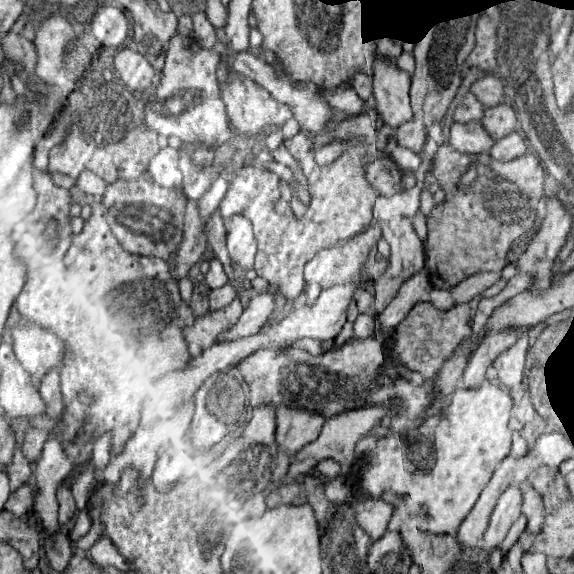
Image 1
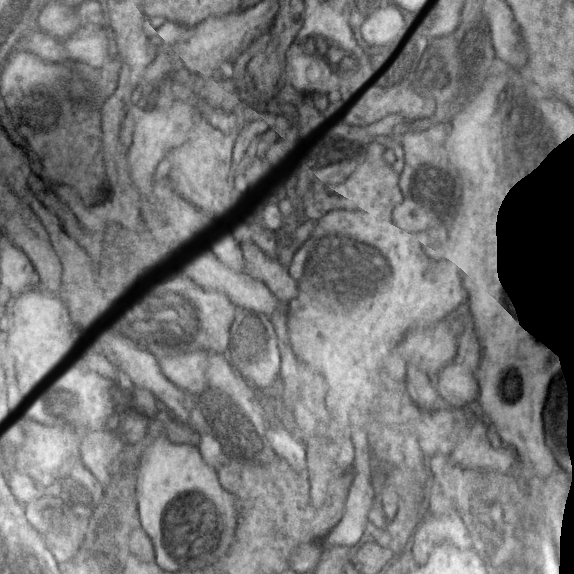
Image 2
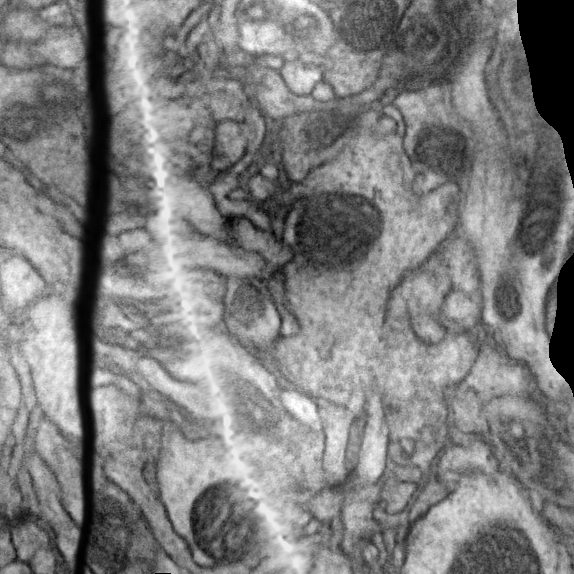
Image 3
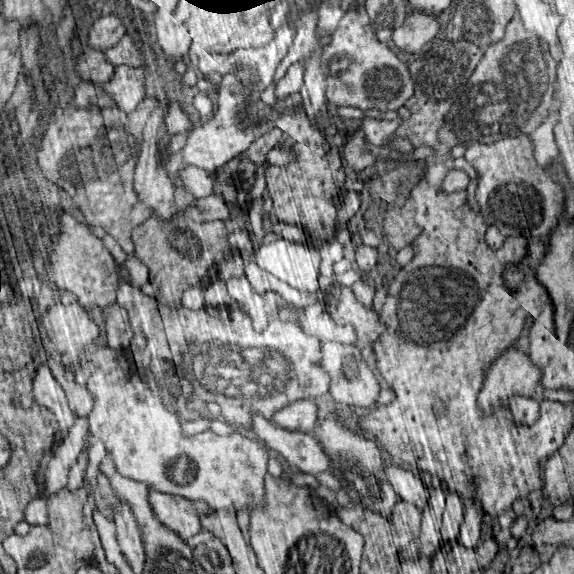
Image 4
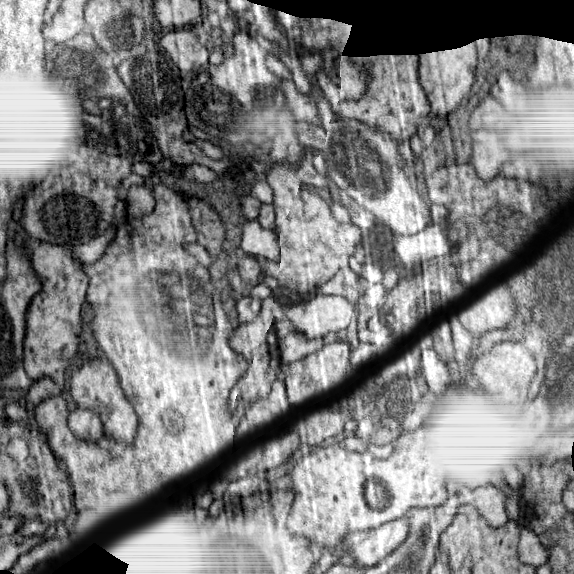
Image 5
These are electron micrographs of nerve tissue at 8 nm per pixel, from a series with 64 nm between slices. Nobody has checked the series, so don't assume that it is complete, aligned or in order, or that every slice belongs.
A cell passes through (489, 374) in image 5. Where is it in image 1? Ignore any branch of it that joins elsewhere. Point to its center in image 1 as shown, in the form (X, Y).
(509, 368)

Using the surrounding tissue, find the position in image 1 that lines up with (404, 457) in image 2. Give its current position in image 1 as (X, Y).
(56, 470)

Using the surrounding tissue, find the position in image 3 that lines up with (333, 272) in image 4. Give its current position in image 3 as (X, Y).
(229, 202)

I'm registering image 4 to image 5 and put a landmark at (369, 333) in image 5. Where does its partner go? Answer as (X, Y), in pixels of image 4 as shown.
(240, 273)

